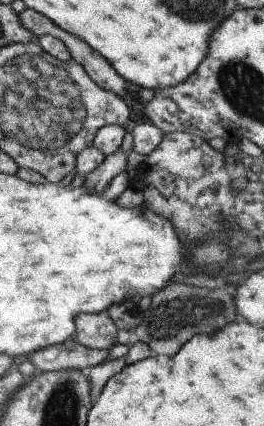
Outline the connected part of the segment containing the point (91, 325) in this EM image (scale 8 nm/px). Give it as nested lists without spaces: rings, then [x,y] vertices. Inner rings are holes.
[[[106,310],[78,315],[75,326],[74,338],[87,348],[110,349],[116,339],[116,325]]]

